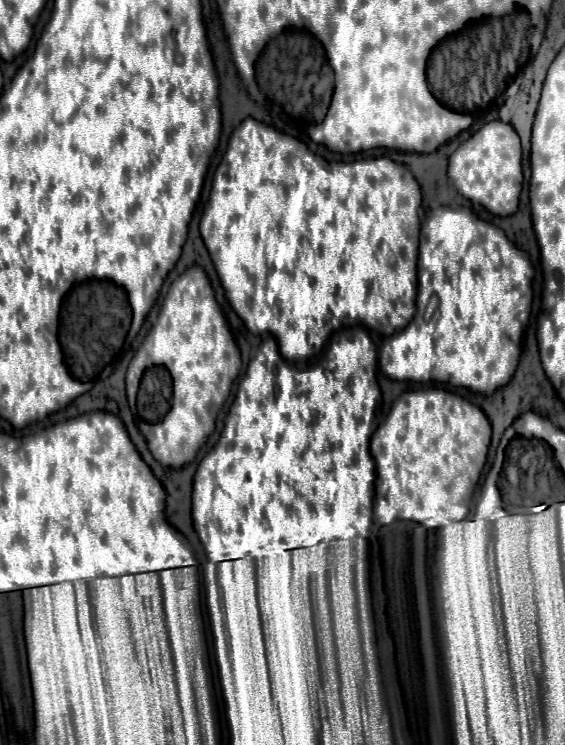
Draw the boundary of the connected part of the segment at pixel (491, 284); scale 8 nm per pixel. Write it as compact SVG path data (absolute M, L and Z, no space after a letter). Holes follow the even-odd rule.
M444 209L444 217L426 221L420 231L416 315L406 329L384 341L378 357L380 371L394 381L426 383L434 379L436 383L466 387L482 395L490 395L504 387L518 365L524 323L530 317L532 305L532 265L528 257L520 255L524 253L518 251L500 229L480 221L468 209ZM432 295L440 299L440 305L432 319L426 323L422 315Z

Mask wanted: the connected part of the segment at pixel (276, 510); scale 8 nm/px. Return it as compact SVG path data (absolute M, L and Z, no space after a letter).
M360 325L345 326L334 332L330 339L330 347L326 349L324 357L314 363L300 367L296 363L288 363L282 359L276 347L276 339L268 337L262 347L258 349L256 357L250 361L244 379L238 385L234 403L228 411L224 433L216 447L200 461L198 471L194 475L194 493L192 493L192 521L194 529L204 545L208 559L218 566L218 575L222 570L228 570L228 560L242 559L256 555L258 549L270 549L282 545L282 549L298 549L298 547L312 547L320 541L334 541L334 539L361 538L362 546L368 546L368 537L373 517L374 499L374 459L370 455L370 435L374 431L374 417L378 407L380 389L376 383L376 347L368 335L368 331Z

